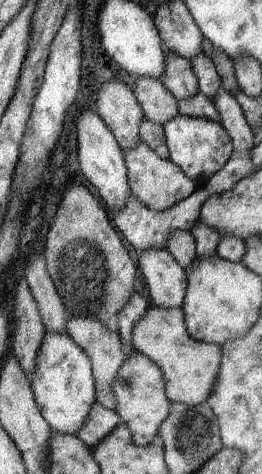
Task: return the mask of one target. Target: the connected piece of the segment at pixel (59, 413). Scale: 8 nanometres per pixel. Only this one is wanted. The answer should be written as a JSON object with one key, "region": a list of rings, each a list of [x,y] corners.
{"region":[[[45,330],[30,376],[30,385],[43,418],[55,433],[75,435],[96,402],[92,364],[68,333]]]}

